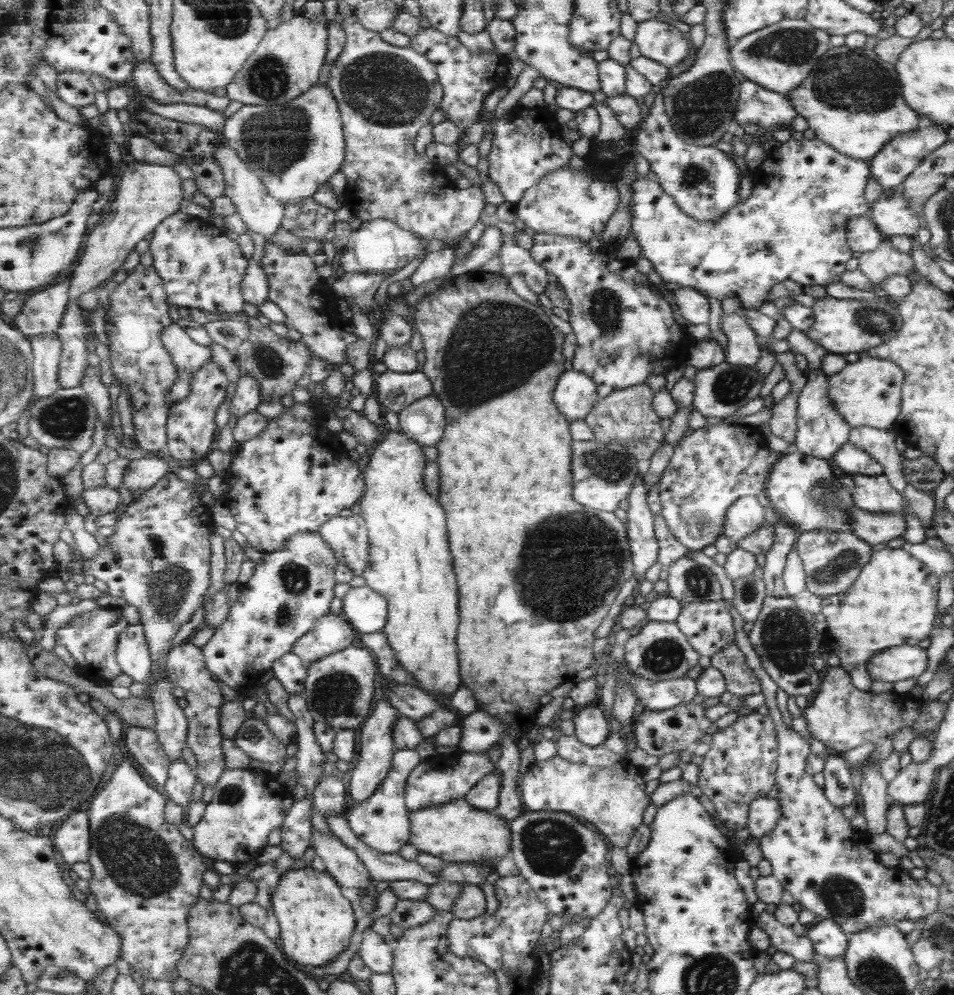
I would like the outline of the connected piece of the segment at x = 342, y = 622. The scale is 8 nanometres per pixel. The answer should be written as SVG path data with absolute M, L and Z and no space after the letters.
M330 613L318 620L314 630L300 638L294 652L310 664L350 648L359 643L359 638L356 628L343 614Z

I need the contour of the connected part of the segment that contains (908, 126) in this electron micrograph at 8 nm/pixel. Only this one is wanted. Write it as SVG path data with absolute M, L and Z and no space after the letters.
M842 45L831 46L816 62L813 70L804 78L802 84L798 84L792 92L784 95L790 97L798 115L806 118L809 128L814 130L820 140L846 156L851 156L856 160L869 161L894 136L912 132L925 122L920 114L906 104L898 86L895 66L880 60L873 50Z

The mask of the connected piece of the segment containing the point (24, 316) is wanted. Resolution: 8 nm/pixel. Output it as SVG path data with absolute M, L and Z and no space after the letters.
M71 278L36 292L16 317L21 332L31 339L42 334L59 333L70 303Z

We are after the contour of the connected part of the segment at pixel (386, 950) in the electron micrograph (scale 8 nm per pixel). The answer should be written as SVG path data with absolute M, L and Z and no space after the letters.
M371 927L364 930L363 942L358 952L374 973L392 974L394 972L395 945L386 942L386 938Z

